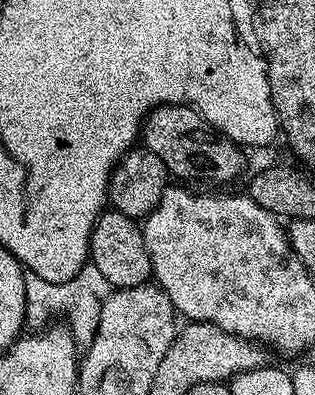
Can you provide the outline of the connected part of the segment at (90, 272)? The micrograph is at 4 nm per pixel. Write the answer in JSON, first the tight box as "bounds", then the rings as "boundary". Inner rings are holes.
{"bounds":[24,261,114,344],"boundary":[[[91,261],[85,263],[84,268],[77,275],[70,277],[70,281],[62,281],[61,283],[42,281],[42,277],[38,277],[38,273],[25,270],[24,292],[26,293],[26,305],[24,306],[24,322],[29,328],[43,329],[53,322],[52,315],[64,315],[65,320],[63,319],[63,322],[68,330],[72,332],[72,338],[76,340],[77,344],[90,344],[94,341],[98,321],[102,317],[102,305],[107,301],[113,290],[114,288],[106,281],[106,277],[102,277],[101,271]]]}

